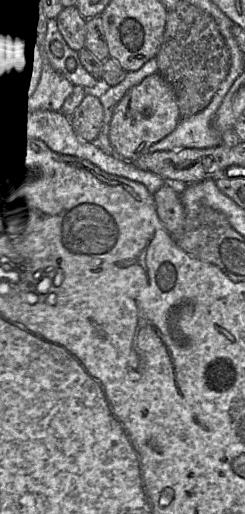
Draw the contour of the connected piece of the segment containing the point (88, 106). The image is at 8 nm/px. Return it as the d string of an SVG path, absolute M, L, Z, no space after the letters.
M87 92L70 120L73 130L80 140L94 142L103 125L103 107L96 94Z

